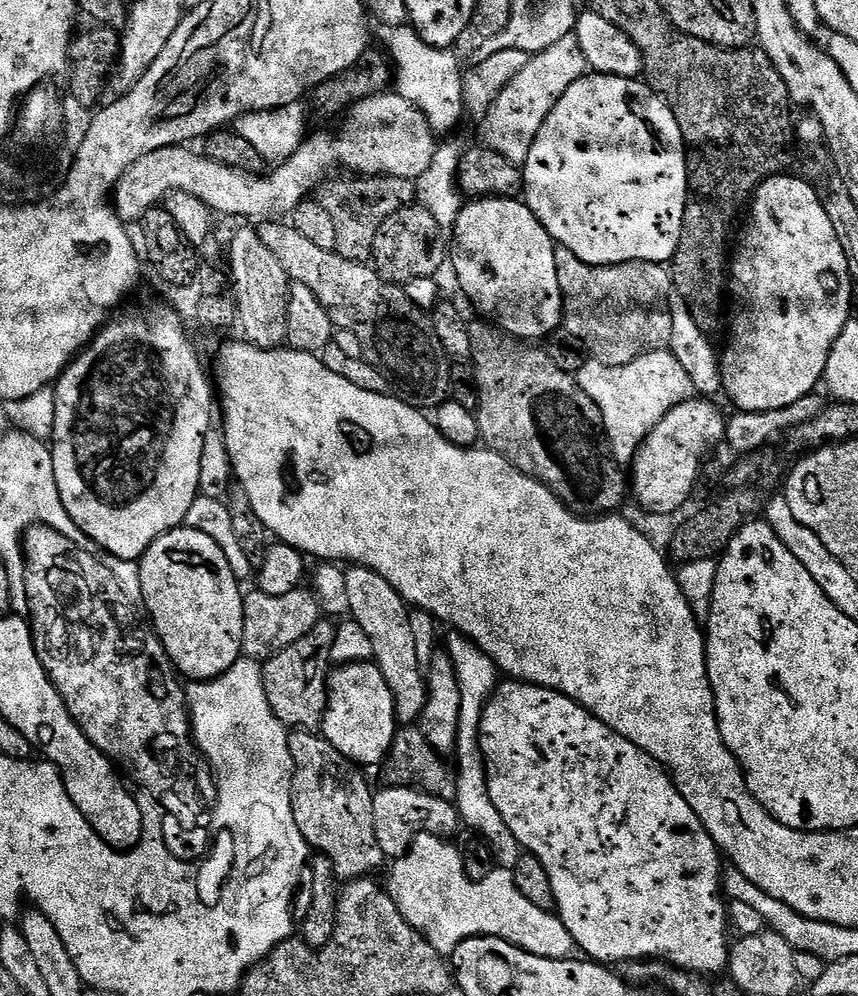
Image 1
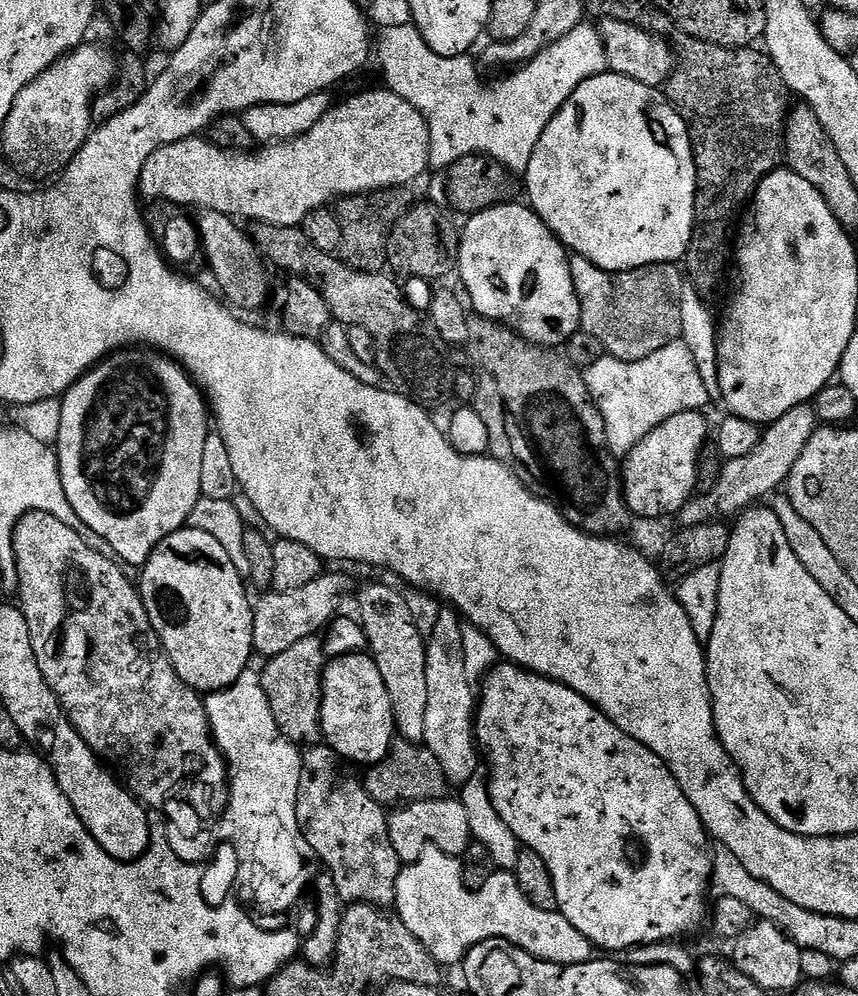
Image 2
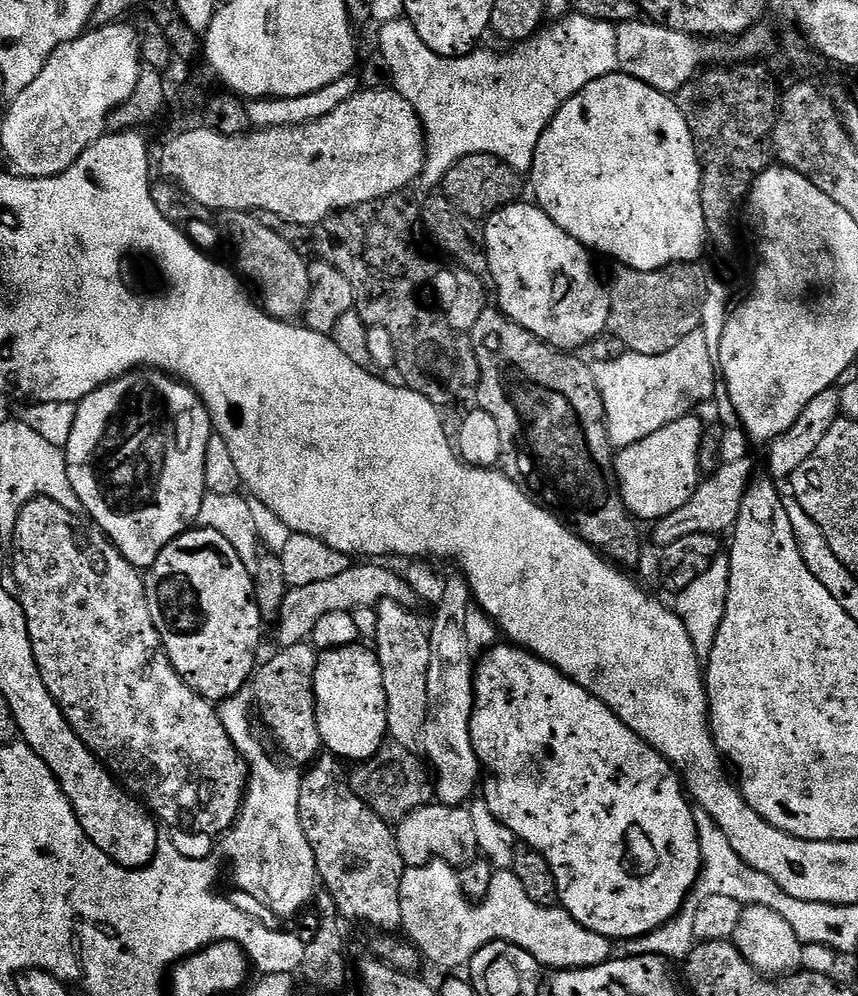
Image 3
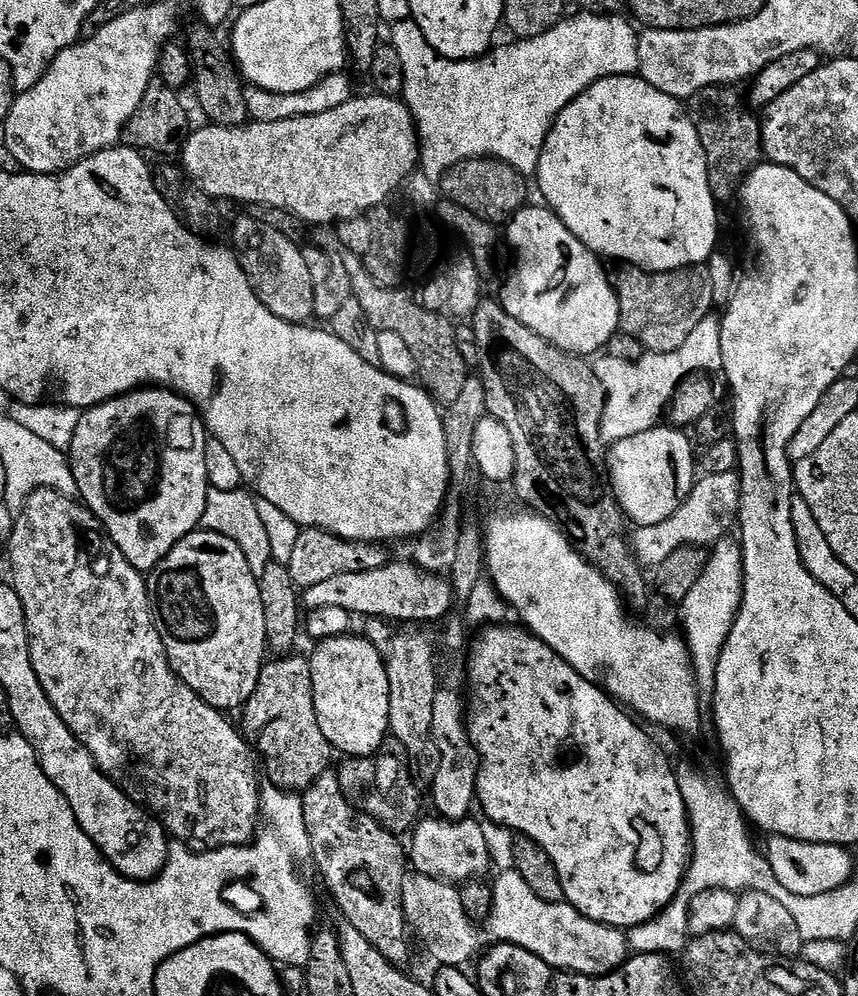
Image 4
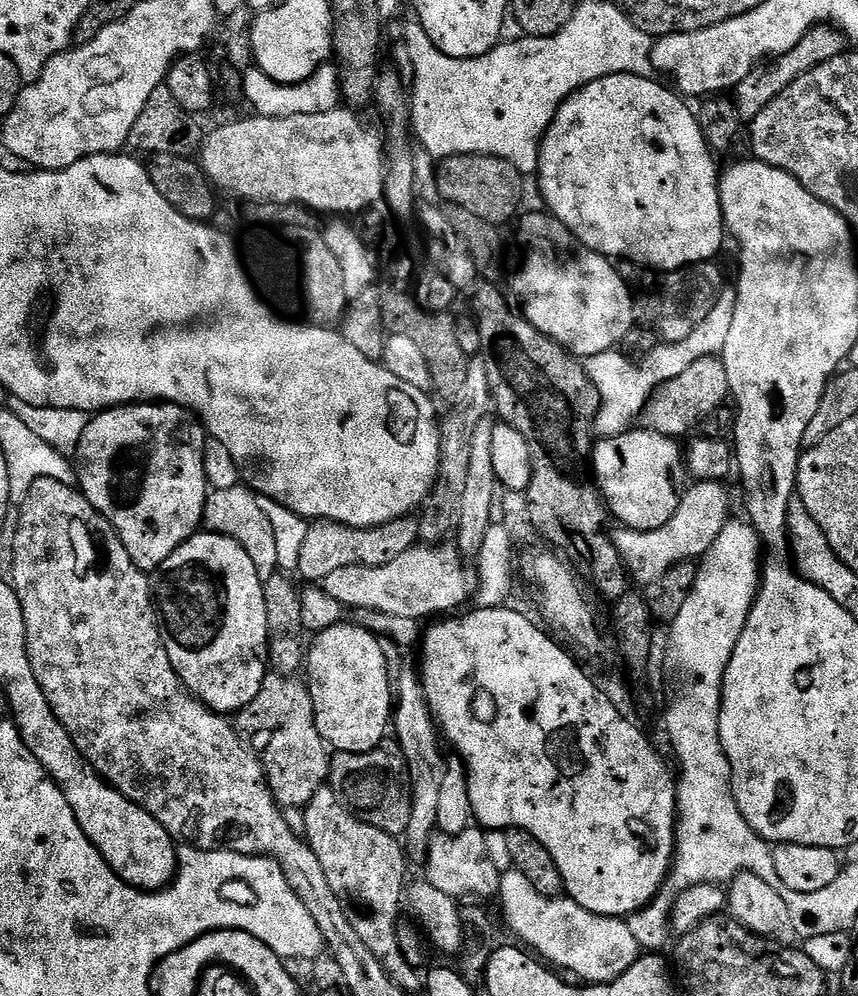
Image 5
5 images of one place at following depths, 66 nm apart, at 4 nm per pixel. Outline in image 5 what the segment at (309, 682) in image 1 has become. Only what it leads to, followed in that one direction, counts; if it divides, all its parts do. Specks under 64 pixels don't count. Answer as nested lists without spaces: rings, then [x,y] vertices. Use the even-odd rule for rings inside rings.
[[[272,674],[264,682],[258,698],[235,717],[234,727],[240,739],[252,749],[264,765],[268,787],[277,804],[285,810],[308,807],[316,794],[333,775],[333,749],[329,748],[318,728],[312,690],[292,674]]]

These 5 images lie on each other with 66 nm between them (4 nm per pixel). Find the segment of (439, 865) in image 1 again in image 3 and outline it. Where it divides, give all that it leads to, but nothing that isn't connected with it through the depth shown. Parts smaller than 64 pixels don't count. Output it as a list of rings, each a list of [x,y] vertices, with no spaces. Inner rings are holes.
[[[435,858],[429,864],[404,869],[400,891],[402,928],[403,931],[408,931],[407,939],[414,945],[417,953],[423,959],[425,956],[430,963],[437,964],[440,968],[463,969],[475,952],[495,940],[505,940],[526,950],[539,964],[545,964],[547,968],[593,968],[612,959],[613,941],[579,924],[563,907],[538,906],[528,897],[526,890],[522,890],[522,882],[518,882],[511,870],[497,870],[486,898],[479,902],[465,898],[458,886],[456,874],[457,869],[453,865]]]

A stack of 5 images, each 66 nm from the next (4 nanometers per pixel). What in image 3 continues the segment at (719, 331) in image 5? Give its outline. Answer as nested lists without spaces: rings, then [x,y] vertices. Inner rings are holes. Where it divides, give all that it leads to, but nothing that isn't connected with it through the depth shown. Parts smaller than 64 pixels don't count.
[[[700,330],[686,334],[674,350],[666,350],[666,354],[647,356],[637,352],[625,351],[623,356],[610,362],[591,365],[594,382],[600,391],[604,403],[604,421],[608,423],[608,441],[613,449],[629,448],[654,434],[654,430],[662,430],[662,426],[672,423],[677,416],[689,415],[703,400],[708,400],[718,388],[718,364],[710,354],[706,338]]]

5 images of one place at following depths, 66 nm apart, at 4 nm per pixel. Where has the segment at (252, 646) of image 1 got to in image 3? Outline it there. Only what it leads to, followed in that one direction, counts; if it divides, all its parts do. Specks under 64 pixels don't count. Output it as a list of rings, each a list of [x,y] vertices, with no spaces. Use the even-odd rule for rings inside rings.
[[[356,562],[346,570],[346,574],[338,574],[327,582],[314,582],[314,586],[289,588],[286,598],[280,607],[280,615],[274,621],[276,640],[280,648],[289,648],[295,644],[305,643],[311,637],[314,626],[326,614],[335,612],[355,613],[356,608],[375,609],[383,600],[411,605],[413,592],[405,577],[398,571],[391,572],[388,568],[379,568],[376,562]]]

